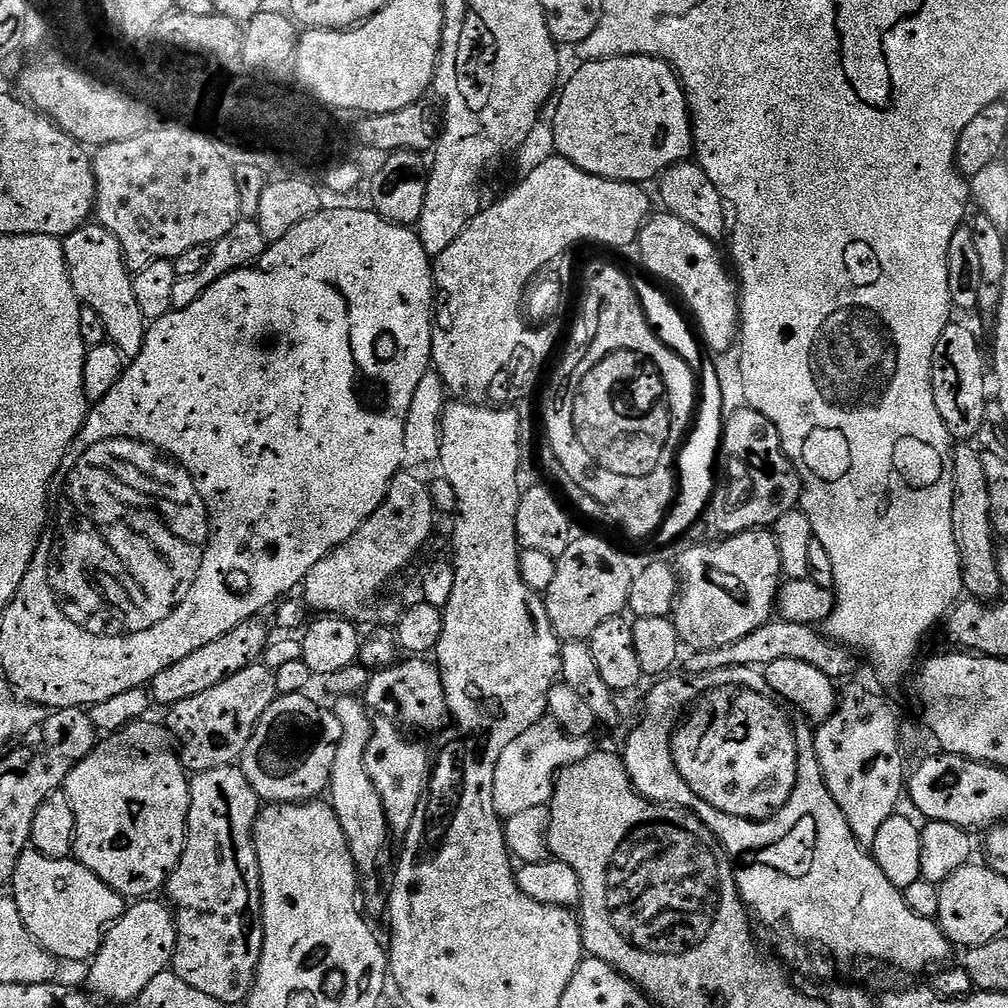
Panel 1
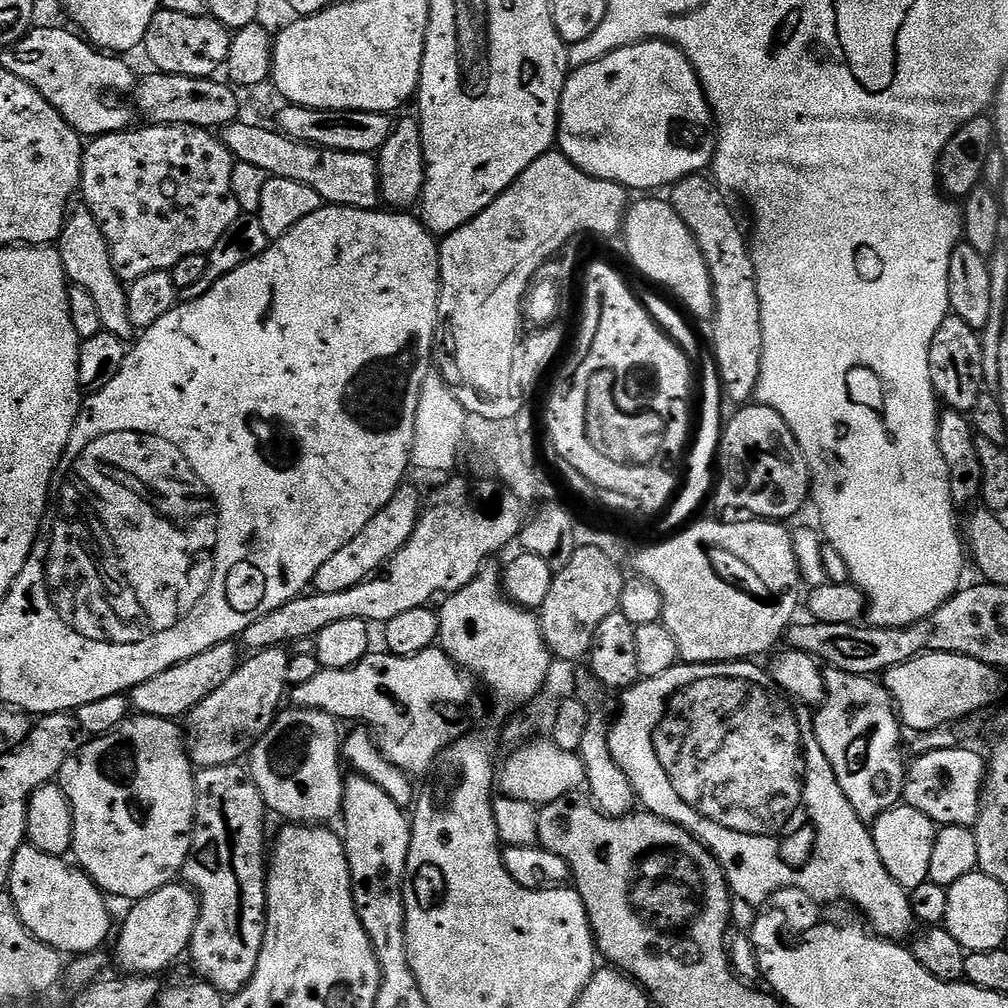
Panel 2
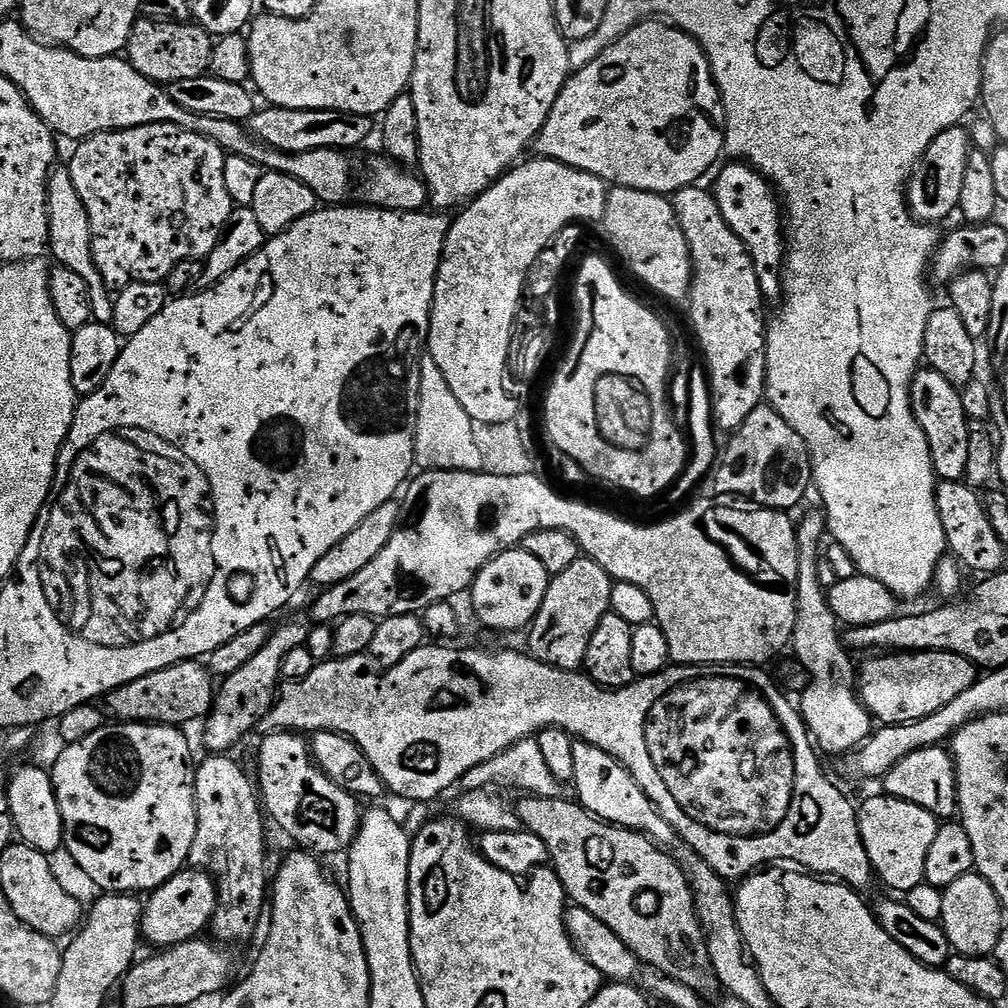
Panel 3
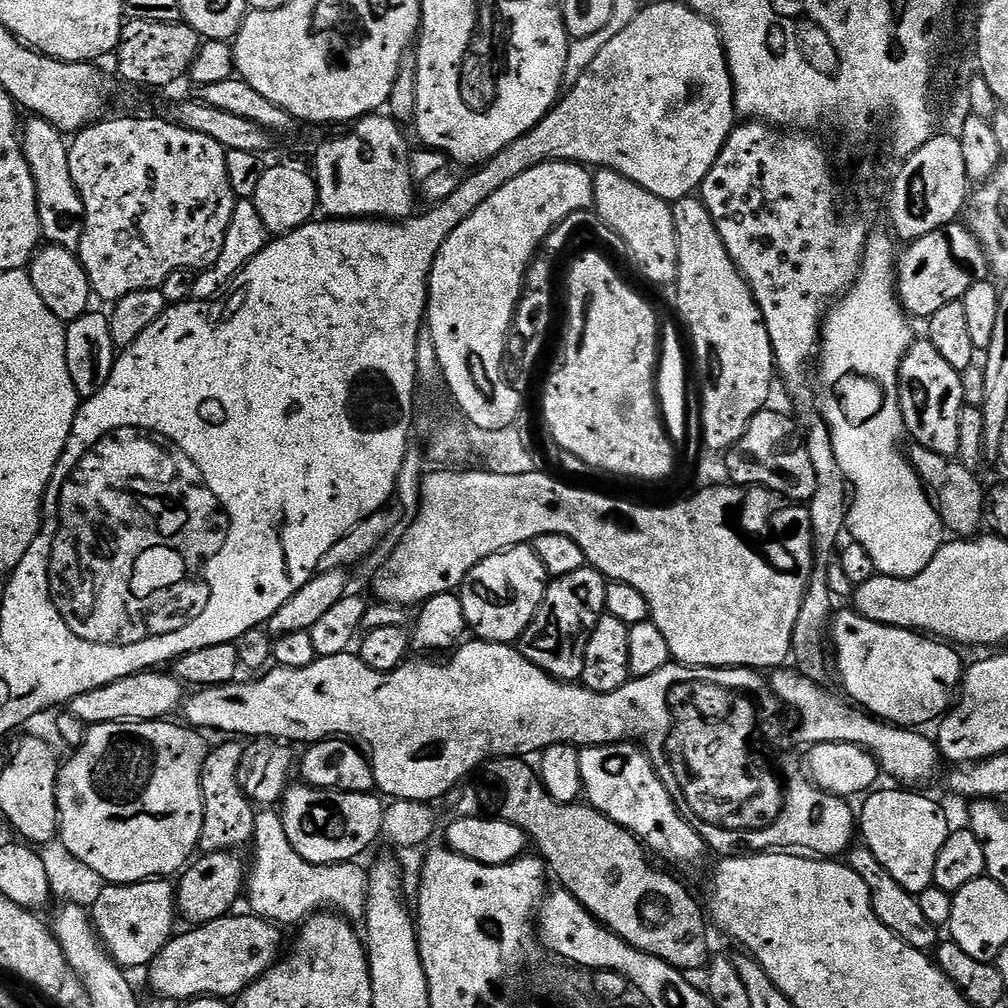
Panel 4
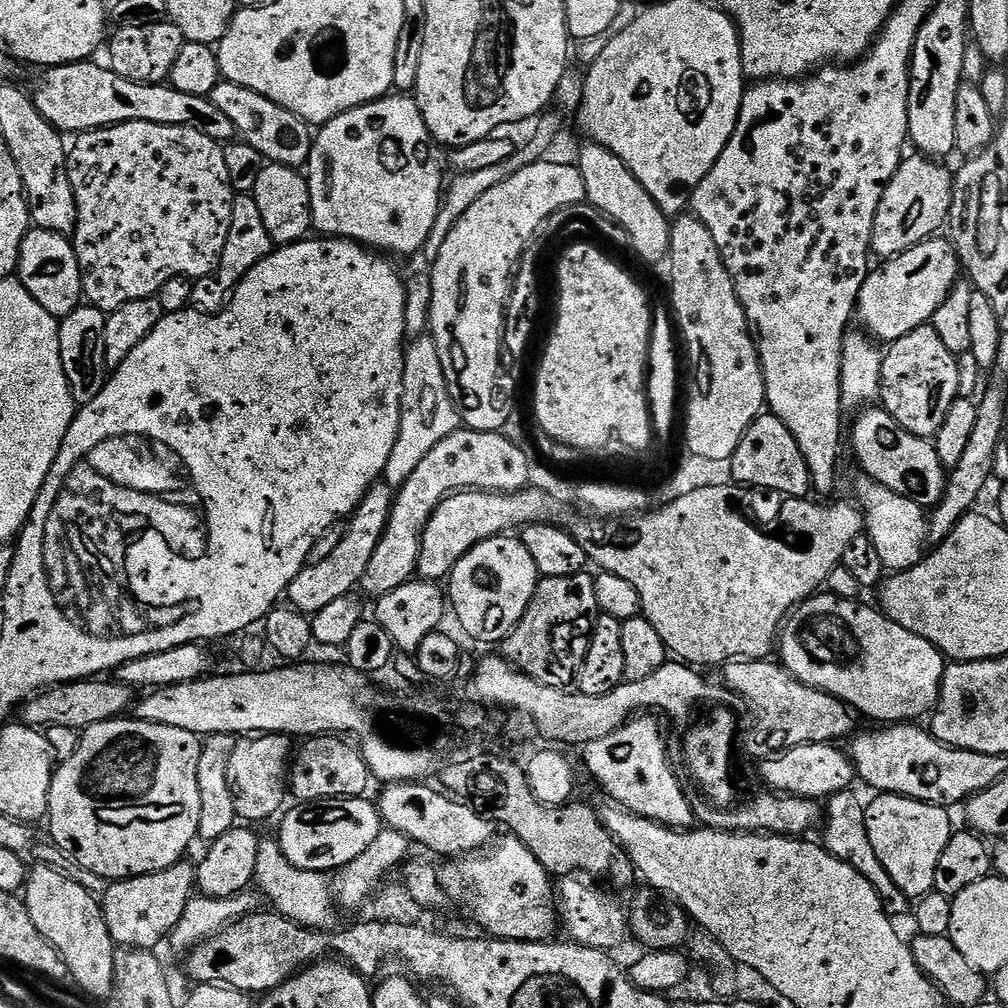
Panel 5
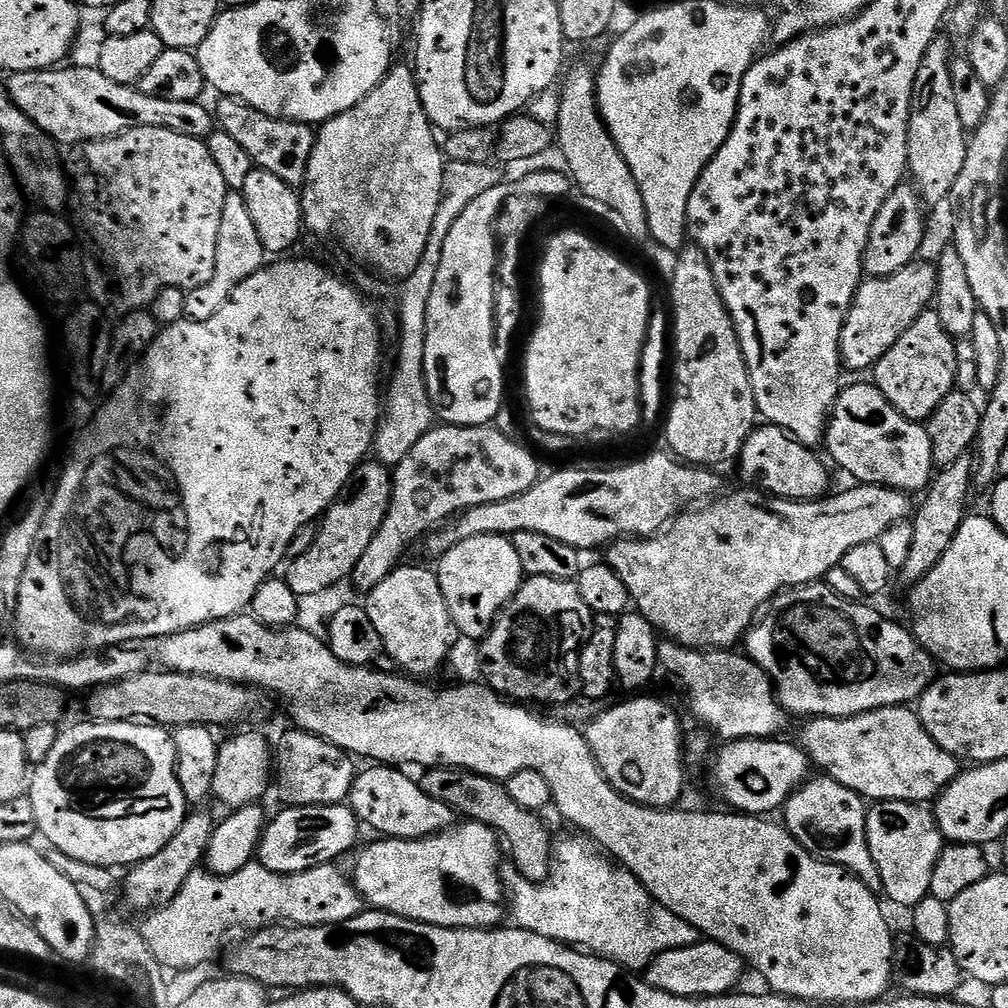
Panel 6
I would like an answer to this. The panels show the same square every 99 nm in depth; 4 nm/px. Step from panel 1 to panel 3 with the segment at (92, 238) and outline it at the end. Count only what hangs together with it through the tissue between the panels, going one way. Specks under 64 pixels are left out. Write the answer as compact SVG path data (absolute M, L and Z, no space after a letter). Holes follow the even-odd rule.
M67 170L53 171L48 181L48 248L59 267L74 270L74 274L79 274L86 281L86 286L90 286L93 321L111 324L113 297L94 262L90 218L86 214L86 206L82 206L82 198L78 198L78 190L74 190L74 182Z

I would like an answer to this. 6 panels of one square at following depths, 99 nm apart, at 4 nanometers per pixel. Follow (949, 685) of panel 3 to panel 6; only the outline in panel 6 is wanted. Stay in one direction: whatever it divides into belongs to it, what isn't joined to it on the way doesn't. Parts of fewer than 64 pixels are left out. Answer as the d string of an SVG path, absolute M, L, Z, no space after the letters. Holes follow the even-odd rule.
M824 582L802 584L799 588L790 588L781 592L775 600L771 601L770 607L759 617L758 622L753 623L752 627L748 629L746 637L746 645L748 644L748 648L746 648L747 655L751 656L752 661L758 666L762 666L762 670L766 670L766 674L772 680L777 695L793 713L796 711L804 716L803 718L819 718L821 716L843 718L846 716L857 716L863 712L878 710L879 708L908 706L913 702L919 701L920 695L923 694L925 690L927 690L928 685L932 683L934 679L934 673L932 673L934 661L932 657L920 647L919 640L912 635L911 631L909 631L905 625L903 628L902 625L895 624L892 620L887 620L882 613L875 612L874 609L867 608L866 605L867 603L864 602L838 598L838 594L834 594L834 590L830 590L827 583Z

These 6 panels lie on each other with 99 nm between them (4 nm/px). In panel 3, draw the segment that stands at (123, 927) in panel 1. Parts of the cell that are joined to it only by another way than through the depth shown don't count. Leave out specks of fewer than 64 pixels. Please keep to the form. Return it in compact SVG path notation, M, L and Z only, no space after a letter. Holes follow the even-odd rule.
M182 870L177 876L170 877L163 886L147 897L144 904L144 917L140 923L143 939L157 944L157 949L170 948L187 940L195 940L200 932L212 923L216 912L216 881L206 872Z

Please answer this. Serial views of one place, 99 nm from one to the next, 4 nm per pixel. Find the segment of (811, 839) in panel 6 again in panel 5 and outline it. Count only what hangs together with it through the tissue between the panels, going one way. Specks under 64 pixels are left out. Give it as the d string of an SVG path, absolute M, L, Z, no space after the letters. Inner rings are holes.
M846 791L828 797L826 811L822 816L822 829L824 828L823 847L827 848L834 858L854 866L854 870L858 870L858 874L862 874L862 878L866 878L866 882L870 882L870 886L874 886L880 904L889 917L897 918L896 916L902 915L903 912L905 915L910 908L909 897L904 896L902 890L898 890L898 886L894 886L890 874L886 874L882 862L878 862L878 854L874 854L874 846L870 846L870 838L866 834L866 824L864 822L865 805L863 803L859 804L852 795L851 791Z

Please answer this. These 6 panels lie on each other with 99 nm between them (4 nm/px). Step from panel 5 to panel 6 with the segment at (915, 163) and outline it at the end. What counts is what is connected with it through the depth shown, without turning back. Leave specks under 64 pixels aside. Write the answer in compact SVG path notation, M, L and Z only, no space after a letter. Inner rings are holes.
M898 187L894 194L890 194L890 198L886 198L882 210L878 210L878 218L874 218L874 226L866 242L865 277L892 276L921 255L920 247L924 244L924 211L926 208L922 197L915 187Z

